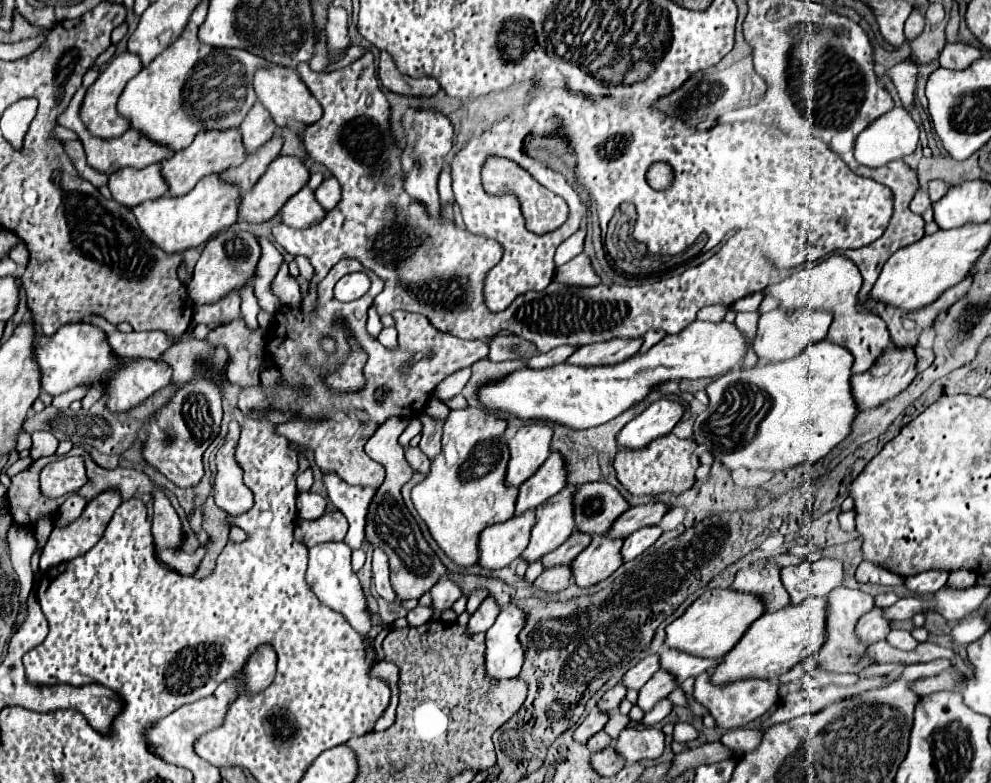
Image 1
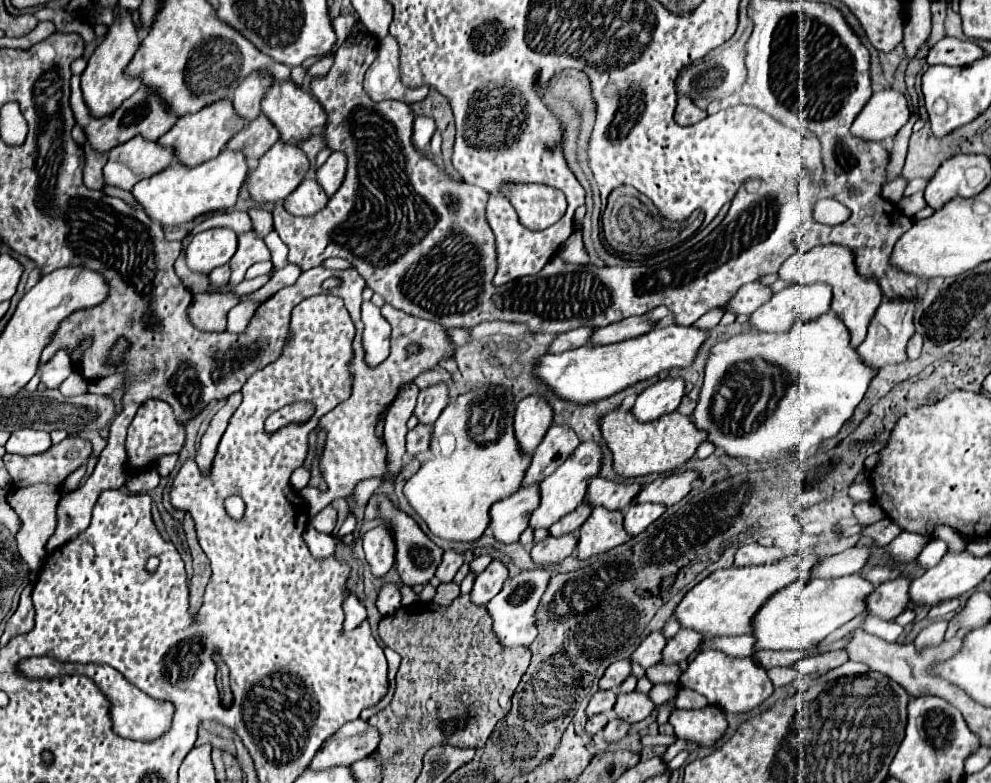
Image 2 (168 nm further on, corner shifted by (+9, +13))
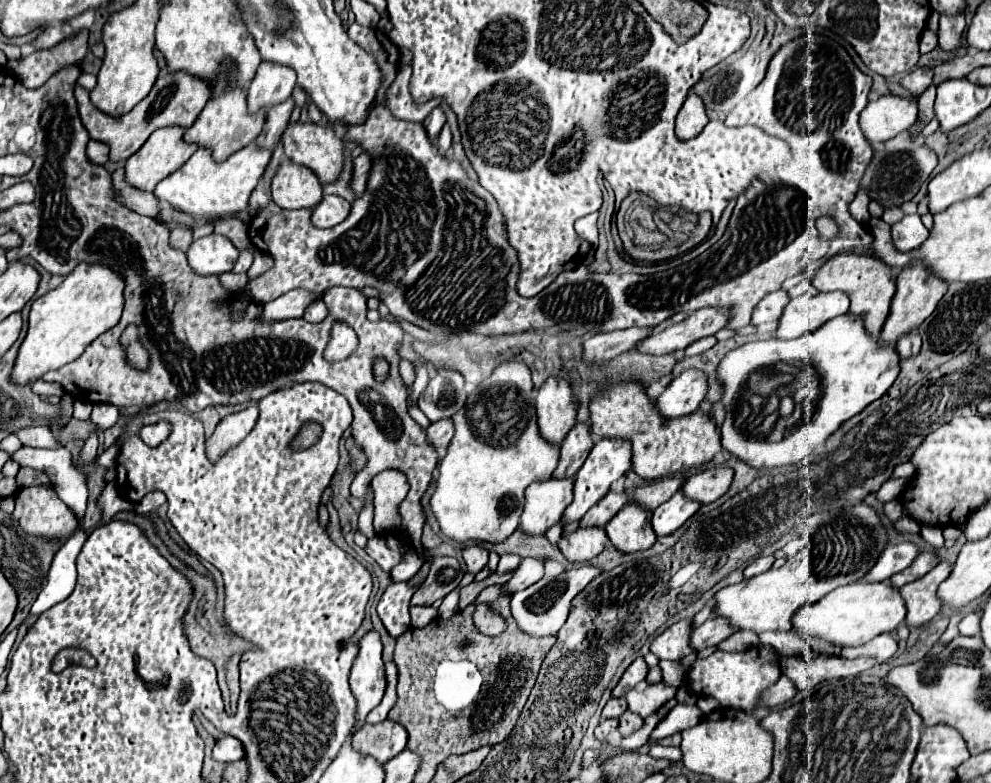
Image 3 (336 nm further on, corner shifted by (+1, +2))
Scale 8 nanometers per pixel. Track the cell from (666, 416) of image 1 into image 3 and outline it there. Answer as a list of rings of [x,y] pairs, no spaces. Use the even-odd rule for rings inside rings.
[[[698,369],[684,371],[666,387],[666,391],[656,399],[656,409],[662,417],[684,417],[698,409],[706,395],[706,375]]]

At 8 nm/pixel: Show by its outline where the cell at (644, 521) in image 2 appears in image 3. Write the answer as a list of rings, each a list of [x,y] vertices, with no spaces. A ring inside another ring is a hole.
[[[674,493],[666,503],[662,503],[652,511],[652,529],[656,537],[674,533],[698,509],[700,509],[700,503],[686,499],[682,493]]]

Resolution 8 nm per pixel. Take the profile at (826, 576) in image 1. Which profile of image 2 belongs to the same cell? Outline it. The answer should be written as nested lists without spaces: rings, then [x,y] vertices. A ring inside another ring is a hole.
[[[852,546],[840,554],[834,554],[826,560],[822,560],[812,576],[814,578],[836,578],[836,576],[846,576],[846,574],[854,574],[854,572],[862,572],[862,568],[866,566],[866,562],[870,560],[872,550],[868,546]]]

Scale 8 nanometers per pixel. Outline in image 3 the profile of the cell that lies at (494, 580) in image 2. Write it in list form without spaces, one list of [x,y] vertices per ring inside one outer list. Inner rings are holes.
[[[522,559],[520,565],[512,571],[512,577],[500,587],[502,595],[512,597],[514,593],[530,587],[544,575],[544,563],[538,559]]]

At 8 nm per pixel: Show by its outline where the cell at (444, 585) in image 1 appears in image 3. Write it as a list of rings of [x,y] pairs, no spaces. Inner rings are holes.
[[[466,547],[464,551],[464,563],[466,563],[466,573],[476,575],[478,571],[482,571],[486,567],[488,561],[488,551],[482,547]]]

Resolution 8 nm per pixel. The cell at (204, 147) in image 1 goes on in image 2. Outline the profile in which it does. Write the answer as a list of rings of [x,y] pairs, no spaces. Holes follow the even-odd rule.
[[[222,98],[220,102],[212,102],[212,106],[204,106],[204,110],[196,114],[186,114],[180,116],[178,122],[158,140],[160,146],[174,146],[176,148],[176,160],[182,162],[184,166],[198,166],[206,160],[212,160],[222,152],[222,148],[230,142],[234,134],[238,134],[244,128],[246,120],[240,118],[234,108],[230,98]]]

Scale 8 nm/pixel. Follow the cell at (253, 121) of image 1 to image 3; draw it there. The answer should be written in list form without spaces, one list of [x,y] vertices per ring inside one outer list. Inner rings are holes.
[[[262,61],[254,81],[248,87],[248,111],[270,109],[286,101],[296,85],[296,73],[282,65]]]

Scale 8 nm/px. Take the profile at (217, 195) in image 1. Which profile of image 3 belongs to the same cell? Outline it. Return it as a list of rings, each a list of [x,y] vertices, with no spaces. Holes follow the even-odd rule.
[[[248,145],[242,151],[230,155],[224,163],[216,163],[210,157],[208,149],[198,149],[178,171],[174,171],[172,175],[168,175],[164,181],[158,183],[158,187],[154,189],[154,195],[160,203],[166,201],[174,209],[186,215],[192,215],[200,221],[238,215],[246,211],[248,197],[252,189],[258,185],[258,179],[262,177],[270,161],[270,155],[272,153],[266,149]]]

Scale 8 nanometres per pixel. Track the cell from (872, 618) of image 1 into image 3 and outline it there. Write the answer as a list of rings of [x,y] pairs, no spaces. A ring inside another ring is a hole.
[[[946,561],[938,563],[924,577],[900,587],[902,599],[906,601],[906,609],[908,609],[904,625],[920,627],[920,625],[928,623],[940,611],[940,601],[936,597],[936,589],[950,575],[950,569],[952,569],[950,563],[946,563]]]

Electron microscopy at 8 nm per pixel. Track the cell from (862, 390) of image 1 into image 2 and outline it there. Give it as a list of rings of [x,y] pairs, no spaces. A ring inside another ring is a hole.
[[[884,298],[884,302],[878,306],[878,310],[876,310],[876,314],[868,326],[866,340],[858,346],[858,354],[862,356],[862,360],[866,364],[870,364],[872,368],[882,368],[886,362],[906,360],[904,348],[906,348],[910,336],[914,334],[912,314],[914,314],[916,302],[918,300],[910,300],[910,298],[894,298],[894,300]]]

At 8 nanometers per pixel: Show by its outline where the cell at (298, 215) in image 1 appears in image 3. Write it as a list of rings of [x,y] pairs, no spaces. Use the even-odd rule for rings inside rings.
[[[324,195],[322,201],[312,209],[312,225],[326,229],[326,227],[334,227],[340,221],[344,221],[344,217],[350,213],[350,203],[344,201],[338,195]]]

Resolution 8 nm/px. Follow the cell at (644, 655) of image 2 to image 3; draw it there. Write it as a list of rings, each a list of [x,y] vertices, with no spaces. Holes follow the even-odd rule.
[[[678,621],[674,625],[670,625],[662,635],[658,635],[652,645],[650,651],[658,657],[658,659],[666,659],[666,661],[680,661],[682,657],[690,655],[692,649],[688,645],[690,639],[690,621]]]

